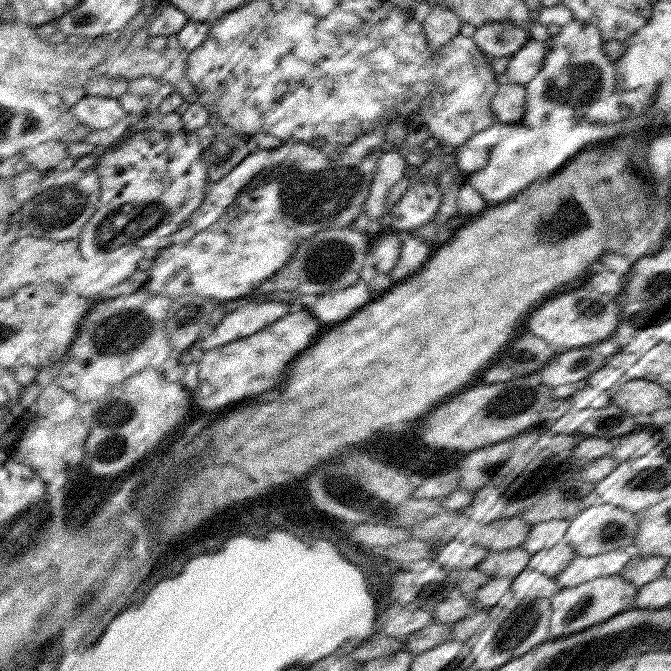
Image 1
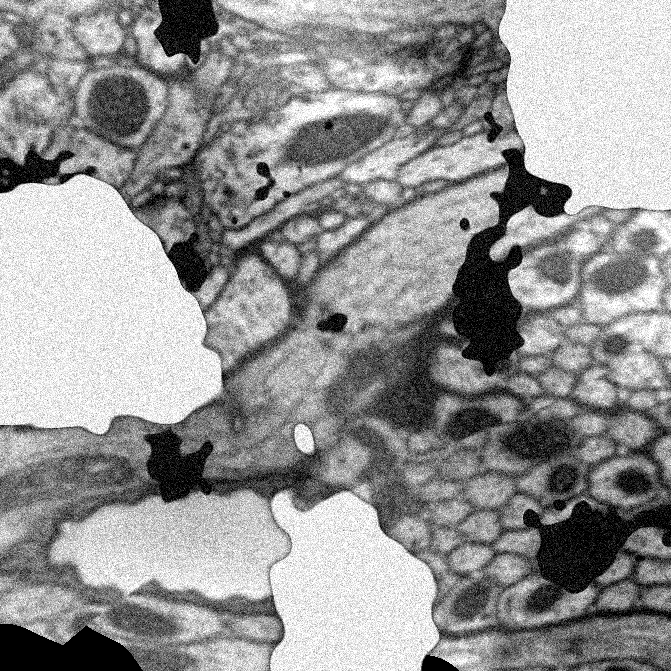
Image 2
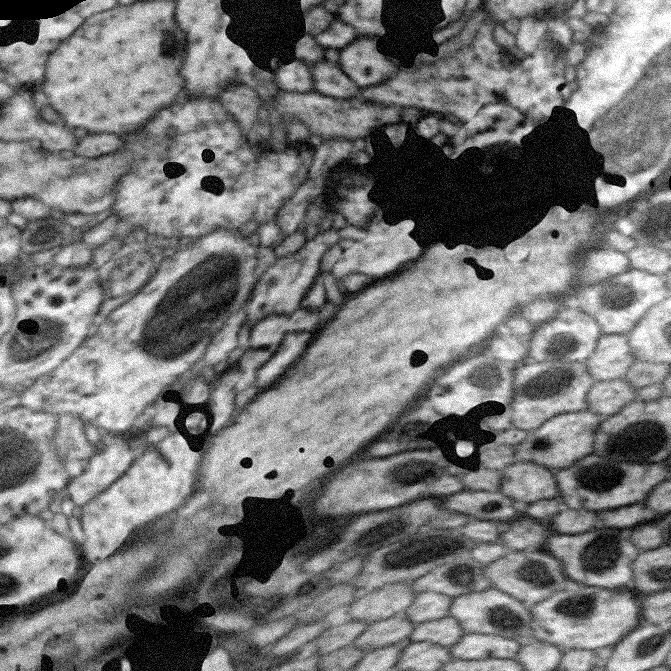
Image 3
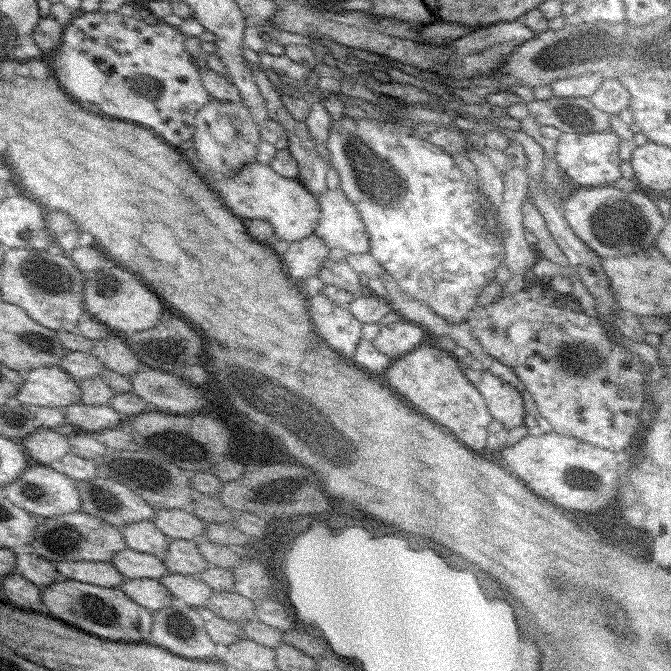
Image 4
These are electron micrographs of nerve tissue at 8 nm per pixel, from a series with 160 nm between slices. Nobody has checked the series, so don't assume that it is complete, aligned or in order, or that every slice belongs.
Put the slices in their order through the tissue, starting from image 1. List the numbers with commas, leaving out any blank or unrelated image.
1, 3, 2, 4

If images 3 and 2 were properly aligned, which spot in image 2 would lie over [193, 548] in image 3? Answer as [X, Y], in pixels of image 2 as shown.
[286, 402]

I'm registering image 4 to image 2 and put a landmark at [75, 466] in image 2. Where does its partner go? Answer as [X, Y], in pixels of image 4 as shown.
[578, 583]

